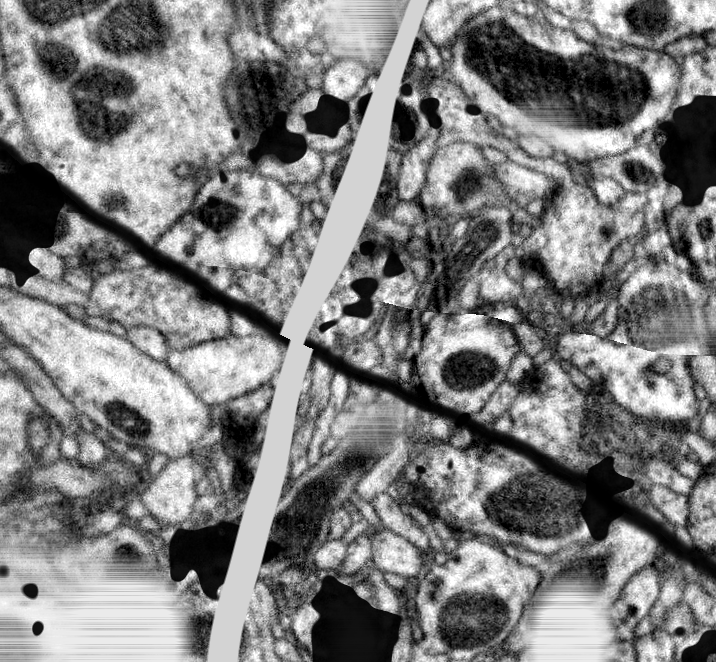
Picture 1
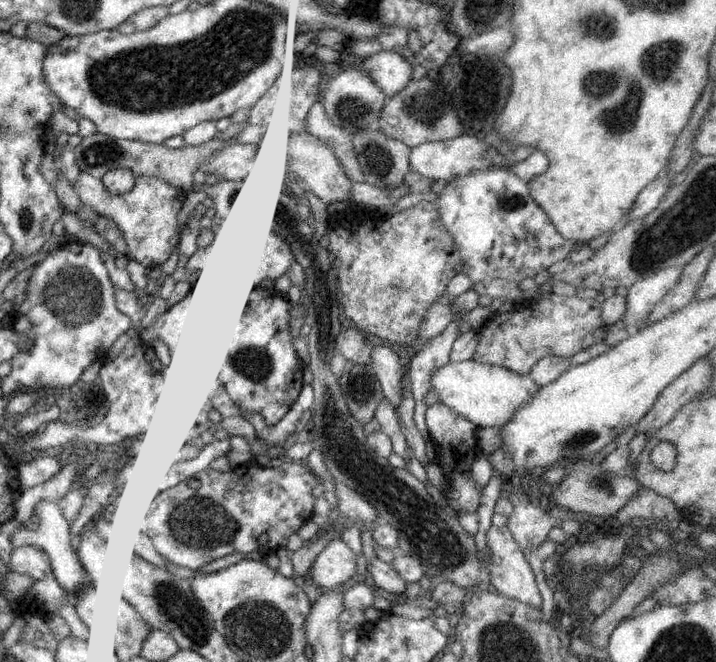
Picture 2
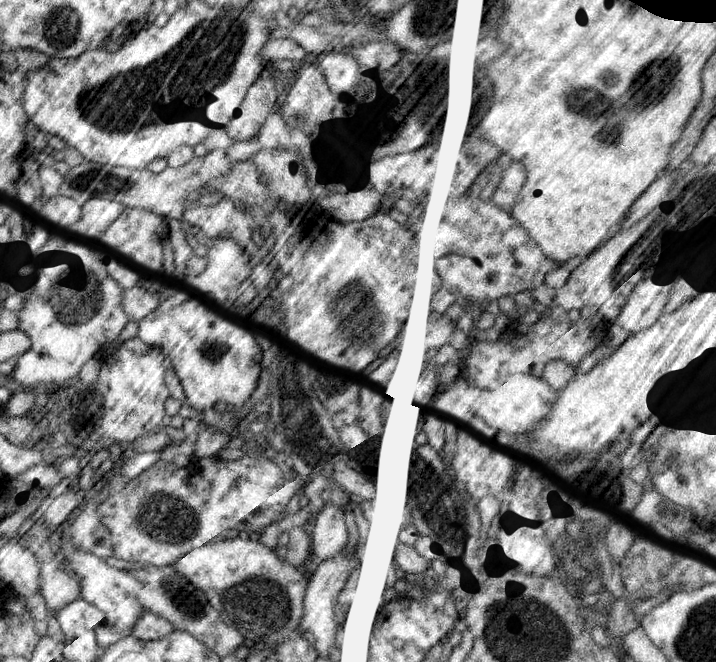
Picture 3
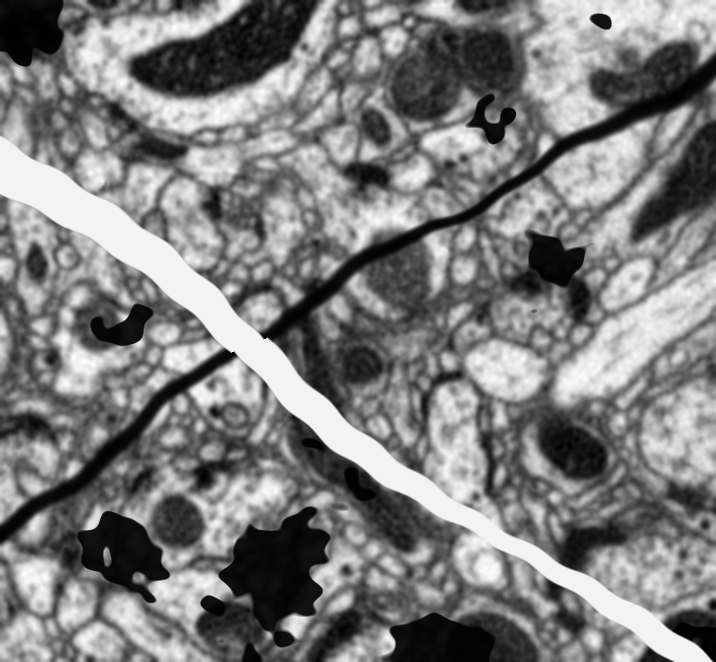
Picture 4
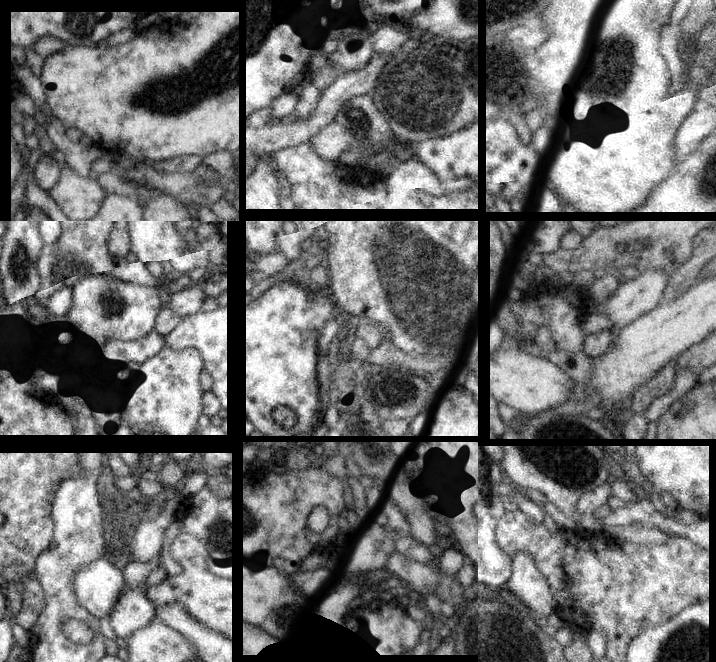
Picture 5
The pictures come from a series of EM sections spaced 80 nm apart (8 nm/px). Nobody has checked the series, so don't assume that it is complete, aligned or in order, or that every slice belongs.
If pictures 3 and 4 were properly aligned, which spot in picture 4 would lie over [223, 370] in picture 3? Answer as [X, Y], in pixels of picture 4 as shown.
[227, 375]

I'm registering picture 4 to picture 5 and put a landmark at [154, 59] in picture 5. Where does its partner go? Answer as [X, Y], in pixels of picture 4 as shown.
[174, 30]

